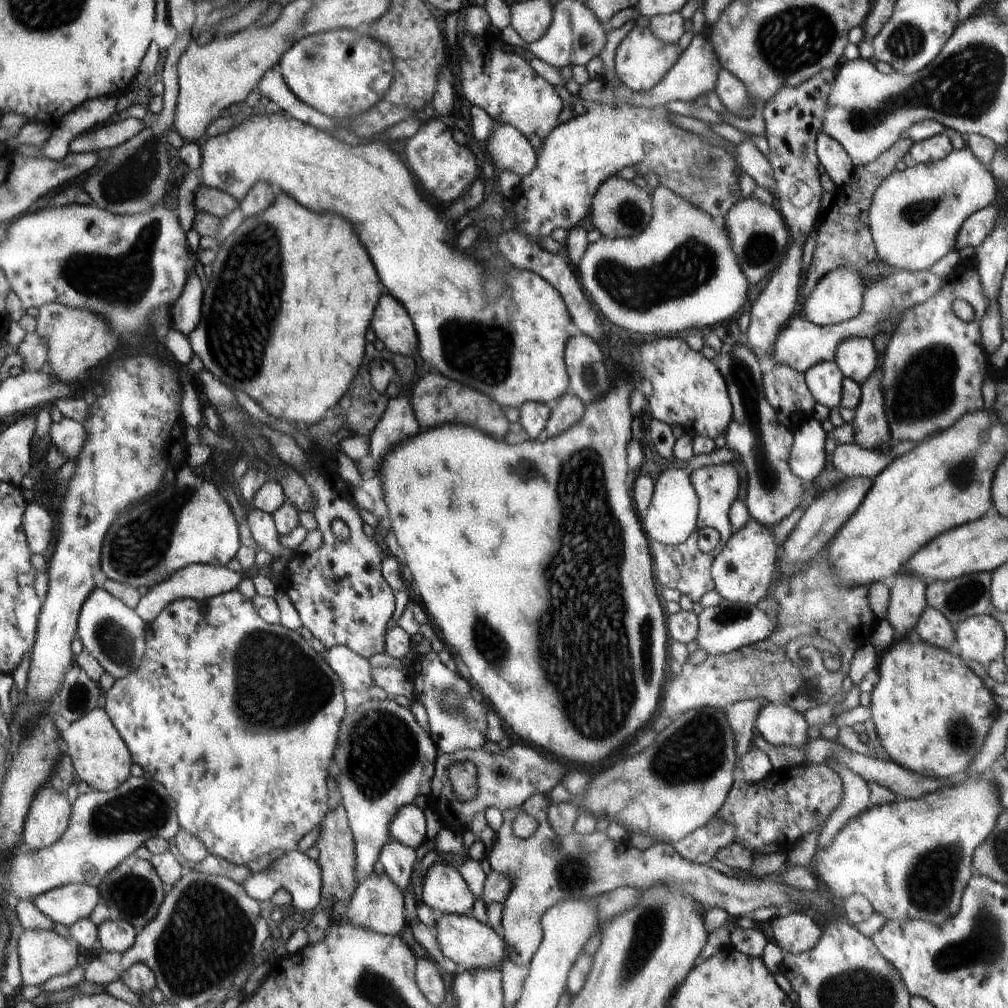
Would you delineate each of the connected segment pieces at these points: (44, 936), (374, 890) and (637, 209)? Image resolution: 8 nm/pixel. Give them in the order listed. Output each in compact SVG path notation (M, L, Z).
M25 930L18 938L17 955L22 986L40 986L52 976L68 974L78 965L78 949L53 930Z
M372 873L362 879L354 891L352 900L346 905L347 919L355 927L375 930L383 935L400 935L406 925L404 893L386 874Z
M619 174L609 176L592 197L589 214L594 228L607 239L630 238L645 231L653 217L651 195L639 181L629 181Z

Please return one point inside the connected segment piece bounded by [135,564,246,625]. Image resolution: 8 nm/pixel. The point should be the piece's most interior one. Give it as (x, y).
(198, 581)

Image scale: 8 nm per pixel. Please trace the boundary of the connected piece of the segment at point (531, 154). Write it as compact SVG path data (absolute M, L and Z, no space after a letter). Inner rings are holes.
M504 121L494 122L486 144L493 166L498 170L514 172L520 177L534 170L537 154L529 140L511 124Z

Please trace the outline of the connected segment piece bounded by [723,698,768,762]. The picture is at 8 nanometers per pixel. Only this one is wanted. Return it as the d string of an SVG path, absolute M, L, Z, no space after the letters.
M748 699L737 702L735 705L726 705L723 709L735 740L735 755L738 762L751 748L755 731L755 720L760 707L768 703L765 699Z

